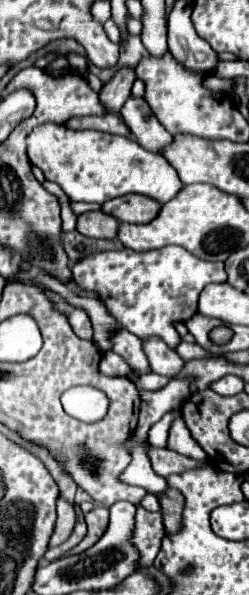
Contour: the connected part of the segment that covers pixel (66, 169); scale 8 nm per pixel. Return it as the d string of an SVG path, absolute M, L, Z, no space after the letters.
M41 124L27 136L27 156L39 166L45 180L57 182L73 202L103 204L131 192L145 194L165 204L183 188L171 164L155 152L141 148L133 138L97 130L69 130L61 124Z

